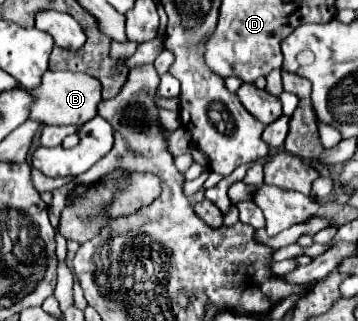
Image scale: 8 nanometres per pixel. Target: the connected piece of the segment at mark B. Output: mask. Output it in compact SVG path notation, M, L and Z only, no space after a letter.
M51 72L43 74L41 86L31 90L33 104L29 110L29 120L41 122L45 126L81 126L97 114L97 104L101 100L101 86L99 80L91 78L89 74L73 74L73 72Z

